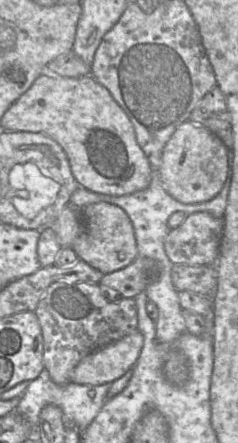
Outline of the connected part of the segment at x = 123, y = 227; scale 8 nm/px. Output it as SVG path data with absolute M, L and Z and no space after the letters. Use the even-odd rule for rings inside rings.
M98 202L82 208L84 230L72 245L78 258L99 270L103 275L120 270L138 256L132 223L126 212L117 205Z

